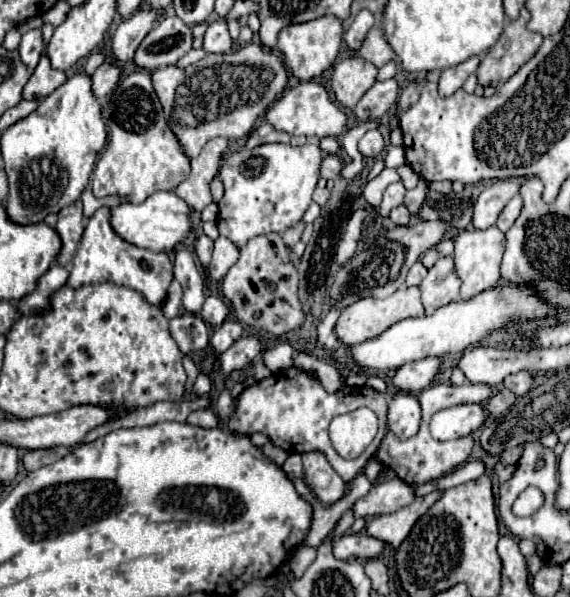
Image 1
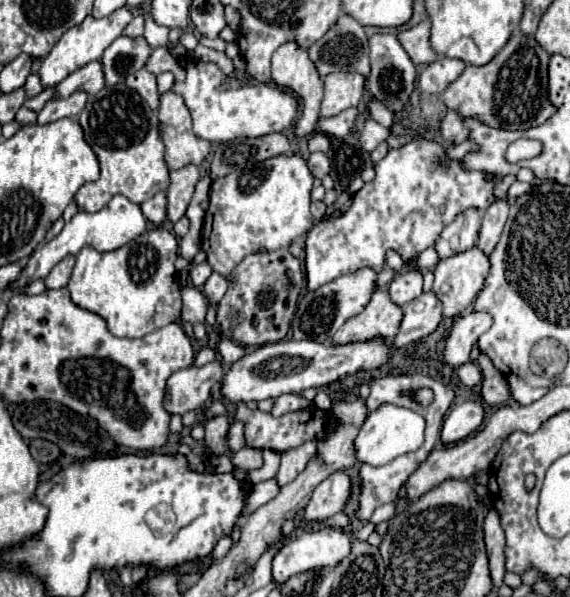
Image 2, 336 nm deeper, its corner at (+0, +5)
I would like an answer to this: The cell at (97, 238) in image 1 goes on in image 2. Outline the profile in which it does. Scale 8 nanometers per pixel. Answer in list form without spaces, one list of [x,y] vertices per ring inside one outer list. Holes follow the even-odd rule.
[[[166,228],[148,230],[114,252],[100,254],[94,248],[82,248],[68,282],[72,302],[102,316],[108,332],[118,338],[142,338],[152,330],[180,322],[182,288],[174,268],[176,252],[176,236]]]

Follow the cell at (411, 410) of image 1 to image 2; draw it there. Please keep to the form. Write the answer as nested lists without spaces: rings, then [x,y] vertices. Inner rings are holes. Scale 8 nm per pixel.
[[[384,404],[382,408],[368,414],[366,422],[360,428],[360,434],[354,440],[354,456],[358,464],[382,466],[394,460],[400,454],[414,452],[424,442],[424,418],[408,408],[398,408],[392,404]]]

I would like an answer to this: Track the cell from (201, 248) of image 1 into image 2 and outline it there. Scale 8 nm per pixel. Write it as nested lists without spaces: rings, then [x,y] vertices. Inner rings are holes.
[[[206,262],[198,264],[198,266],[190,272],[190,282],[192,282],[192,286],[198,288],[198,290],[202,290],[202,286],[204,286],[204,282],[210,278],[210,274],[212,274],[212,268],[210,268]]]

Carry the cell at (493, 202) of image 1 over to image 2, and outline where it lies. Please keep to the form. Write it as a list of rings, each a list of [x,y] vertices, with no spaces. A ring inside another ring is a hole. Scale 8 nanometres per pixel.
[[[470,208],[462,212],[450,226],[446,226],[436,240],[434,248],[440,256],[440,260],[446,260],[454,254],[466,252],[474,246],[474,240],[478,236],[478,224],[480,224],[482,212],[476,208]]]

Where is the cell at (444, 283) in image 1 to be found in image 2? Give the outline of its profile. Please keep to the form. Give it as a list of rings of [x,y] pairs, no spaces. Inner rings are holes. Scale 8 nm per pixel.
[[[426,292],[418,296],[410,304],[406,304],[402,310],[404,310],[404,316],[400,322],[400,330],[392,342],[392,348],[396,350],[410,346],[422,340],[424,336],[432,334],[442,320],[442,304],[434,296],[434,292]]]

